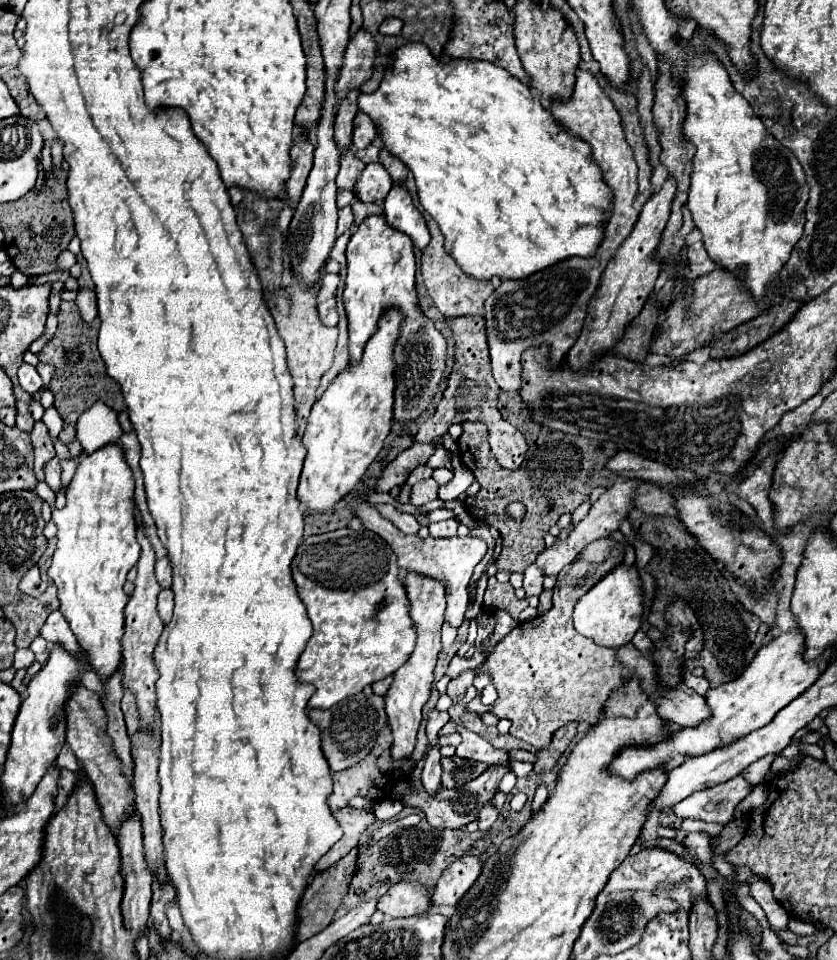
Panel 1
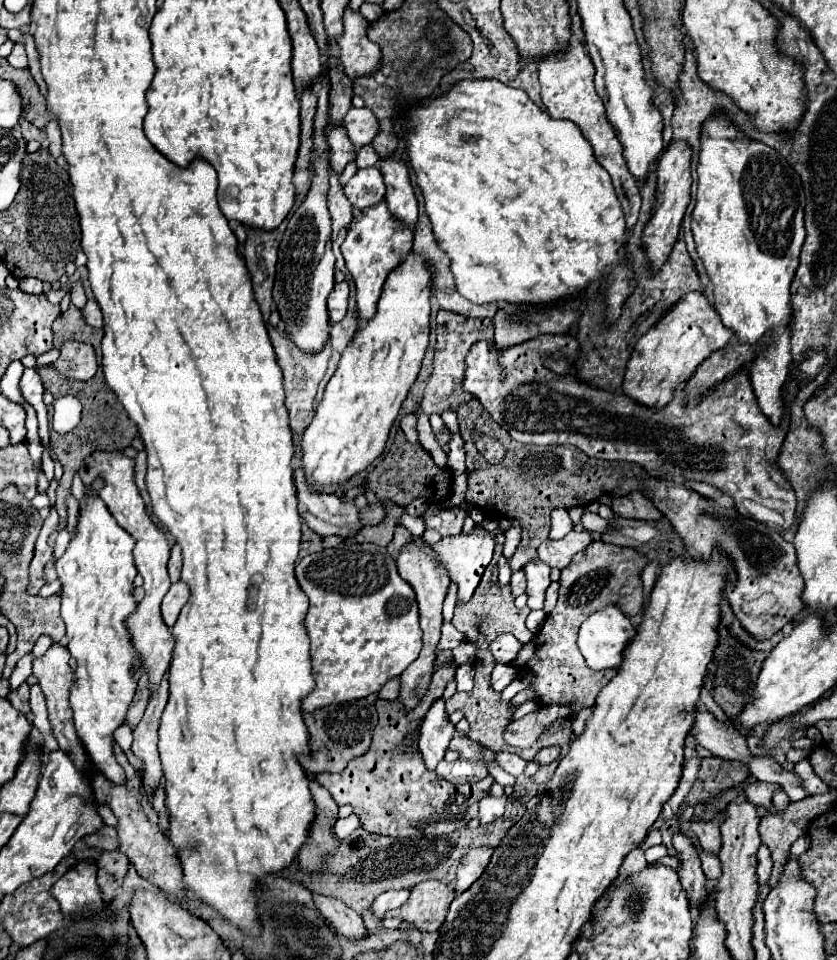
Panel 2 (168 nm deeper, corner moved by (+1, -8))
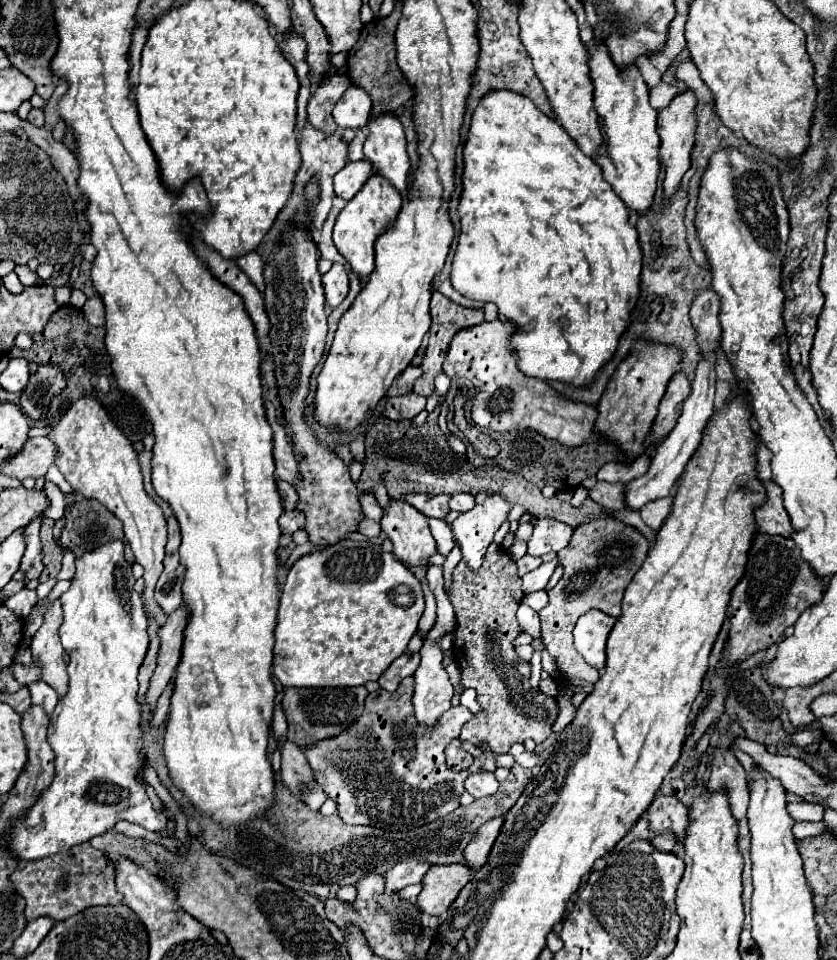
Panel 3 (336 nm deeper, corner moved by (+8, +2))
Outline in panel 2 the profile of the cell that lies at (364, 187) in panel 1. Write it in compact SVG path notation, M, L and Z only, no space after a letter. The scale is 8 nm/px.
M377 167L359 169L345 185L345 195L357 209L367 209L385 199L385 181Z

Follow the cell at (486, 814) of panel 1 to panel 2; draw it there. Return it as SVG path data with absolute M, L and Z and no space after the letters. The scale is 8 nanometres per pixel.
M487 795L483 801L479 801L479 821L481 825L491 825L497 821L505 811L505 797L497 799L493 795Z

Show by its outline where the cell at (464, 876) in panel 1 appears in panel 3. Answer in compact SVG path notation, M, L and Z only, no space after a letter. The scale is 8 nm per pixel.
M494 817L490 821L486 821L478 831L476 835L470 839L468 847L466 847L466 861L468 865L478 871L486 861L488 861L488 855L490 855L490 849L500 833L500 827L504 823L504 817Z

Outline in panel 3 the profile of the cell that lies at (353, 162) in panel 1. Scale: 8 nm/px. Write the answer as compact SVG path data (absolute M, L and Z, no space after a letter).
M328 71L308 101L308 123L320 131L336 131L332 107L350 85L352 83L346 75Z

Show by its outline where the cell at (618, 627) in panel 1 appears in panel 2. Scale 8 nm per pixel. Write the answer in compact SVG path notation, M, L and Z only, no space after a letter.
M607 605L595 613L591 613L579 627L579 639L577 645L587 661L587 665L595 671L619 667L623 661L623 651L629 645L629 641L635 637L637 629L631 625L629 617L623 615L623 611L617 605Z

